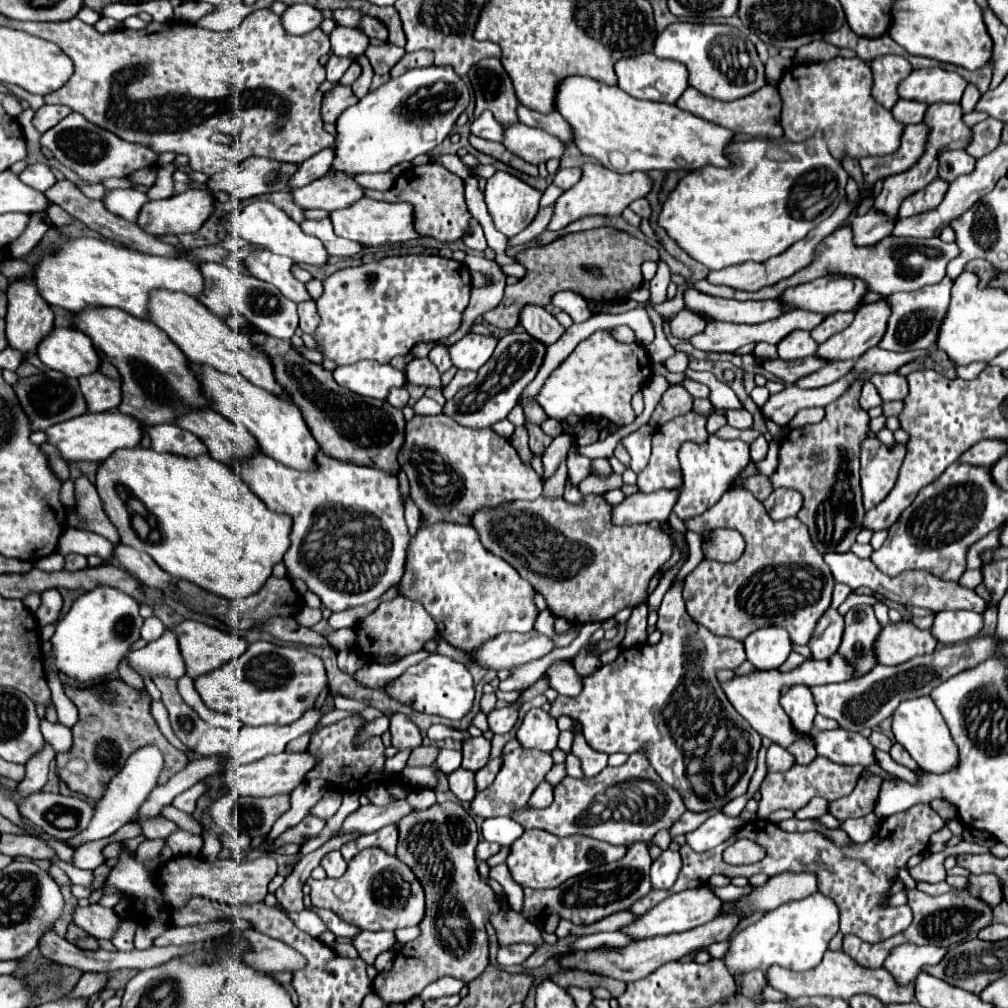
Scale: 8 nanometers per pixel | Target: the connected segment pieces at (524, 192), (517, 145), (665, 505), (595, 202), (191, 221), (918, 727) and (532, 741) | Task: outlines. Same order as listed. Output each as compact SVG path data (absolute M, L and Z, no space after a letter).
M495 172L485 186L485 204L493 224L507 238L519 234L535 218L541 192L509 172Z
M513 124L505 128L503 146L515 156L533 164L547 162L549 158L561 158L565 150L559 138L547 134L541 128L531 128L525 124Z
M657 490L651 494L637 492L627 496L625 502L613 506L613 524L649 524L649 522L665 522L673 510L673 502L677 502L679 490Z
M583 164L581 166L583 176L581 180L565 190L553 204L553 216L547 224L547 230L561 230L567 224L585 218L585 216L617 216L621 214L633 200L643 198L651 190L651 180L643 172L631 172L631 174L619 174L611 172L605 166L599 164Z
M187 190L165 200L147 202L139 214L139 226L147 234L183 234L197 232L213 214L215 196L211 190Z
M929 696L905 700L899 704L899 708L893 712L893 734L899 744L905 746L905 750L911 754L911 758L919 764L921 770L931 774L945 774L953 768L957 768L957 744L953 742L953 736L949 734L949 728L933 704Z
M531 708L517 728L519 744L523 748L535 748L541 752L551 752L557 746L557 736L557 720L541 708Z

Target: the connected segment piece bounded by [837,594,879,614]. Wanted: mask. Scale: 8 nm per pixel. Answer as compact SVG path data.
M849 594L849 596L847 596L847 600L845 600L837 610L839 610L839 614L847 614L847 610L849 610L849 608L853 608L853 606L857 606L857 604L869 604L869 606L873 606L873 604L877 604L877 602L879 602L879 598L875 598L875 596Z

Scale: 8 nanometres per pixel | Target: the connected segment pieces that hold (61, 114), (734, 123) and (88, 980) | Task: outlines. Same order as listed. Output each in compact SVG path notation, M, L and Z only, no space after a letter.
M41 106L37 112L35 112L35 118L33 118L33 126L39 130L39 132L47 132L49 128L53 128L61 118L65 118L67 114L71 112L71 108L67 106Z
M771 84L763 86L761 90L749 94L741 100L733 100L733 102L721 102L721 100L715 100L715 98L709 98L709 96L701 94L699 90L687 88L685 94L677 100L677 106L681 110L687 110L687 112L703 118L703 120L709 120L713 124L729 128L737 134L747 134L747 136L753 136L753 138L767 138L767 140L775 140L775 138L783 136L783 130L781 130L781 124L779 124L783 102L781 102L779 90Z
M85 972L81 976L81 980L77 982L77 986L73 990L69 990L63 998L89 998L93 996L95 992L103 990L105 988L105 974L91 974L91 972Z

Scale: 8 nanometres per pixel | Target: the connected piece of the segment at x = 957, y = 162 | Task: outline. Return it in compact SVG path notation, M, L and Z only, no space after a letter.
M947 150L941 154L939 162L939 178L951 182L961 174L969 174L975 168L975 158L969 156L965 150Z

